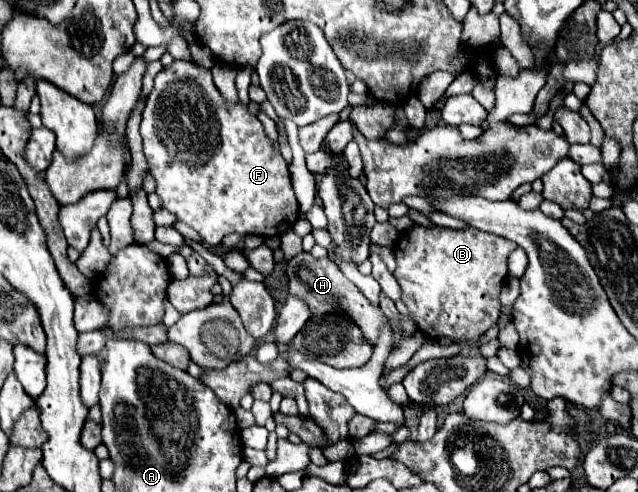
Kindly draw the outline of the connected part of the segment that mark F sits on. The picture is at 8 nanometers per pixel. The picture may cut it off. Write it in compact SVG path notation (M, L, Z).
M172 61L172 65L164 67L156 75L154 89L148 95L140 135L148 171L156 179L156 195L162 199L162 207L176 215L178 221L190 225L208 245L218 245L230 233L282 235L298 221L298 201L290 185L286 161L270 145L256 115L244 103L228 103L220 95L210 69L194 61Z

